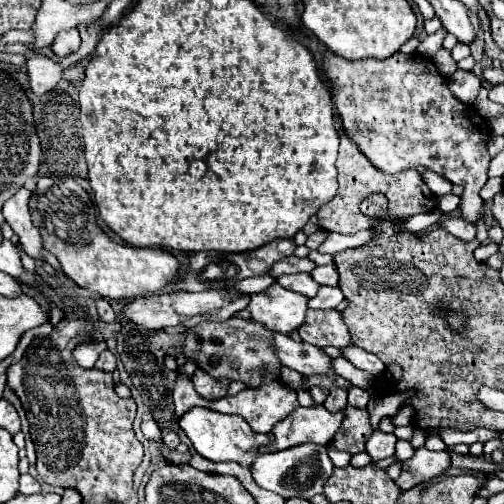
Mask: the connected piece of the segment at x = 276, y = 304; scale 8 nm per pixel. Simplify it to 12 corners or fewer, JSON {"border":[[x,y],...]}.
{"border":[[273,283],[235,317],[291,333],[307,297]]}

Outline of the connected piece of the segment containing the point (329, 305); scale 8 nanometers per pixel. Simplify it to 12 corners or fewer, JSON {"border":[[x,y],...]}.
{"border":[[321,287],[311,309],[333,309],[343,301],[339,287]]}

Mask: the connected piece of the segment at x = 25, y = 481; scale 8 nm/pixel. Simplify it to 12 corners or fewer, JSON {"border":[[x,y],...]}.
{"border":[[29,473],[19,479],[19,493],[33,495],[41,491],[37,479]]}

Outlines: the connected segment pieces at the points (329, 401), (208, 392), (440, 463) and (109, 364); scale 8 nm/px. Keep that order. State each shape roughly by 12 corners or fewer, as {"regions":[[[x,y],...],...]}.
{"regions":[[[333,387],[325,399],[325,409],[335,413],[345,409],[347,391]],[[203,369],[193,373],[193,385],[205,399],[227,395],[229,383],[213,379]],[[415,449],[395,483],[407,491],[443,473],[447,451]],[[109,349],[99,355],[95,367],[115,371],[115,355]]]}

